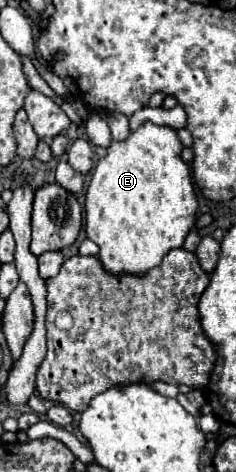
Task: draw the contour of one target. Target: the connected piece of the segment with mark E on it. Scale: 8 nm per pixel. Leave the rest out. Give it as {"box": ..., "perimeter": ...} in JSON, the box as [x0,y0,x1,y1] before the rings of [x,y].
{"box":[86,122,198,274],"perimeter":[[[152,122],[140,124],[122,142],[112,140],[108,152],[94,168],[86,192],[86,236],[100,246],[98,258],[112,274],[144,274],[158,266],[172,248],[184,244],[186,234],[192,230],[198,212],[198,198],[190,174],[190,166],[182,160],[182,142],[174,128],[156,126]]]}

